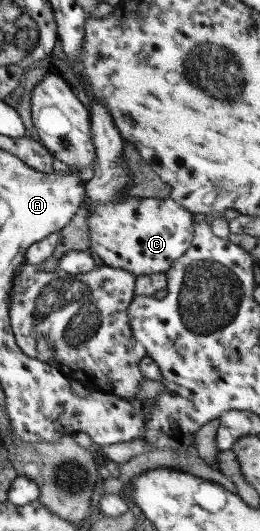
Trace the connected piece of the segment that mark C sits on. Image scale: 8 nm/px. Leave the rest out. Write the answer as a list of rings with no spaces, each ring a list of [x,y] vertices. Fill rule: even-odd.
[[[85,98],[90,118],[90,133],[94,147],[95,168],[85,179],[83,205],[88,211],[89,251],[98,255],[104,266],[122,269],[134,277],[147,273],[165,273],[175,259],[178,259],[193,238],[192,213],[186,211],[169,197],[158,200],[146,196],[137,198],[123,194],[125,185],[131,179],[131,171],[122,164],[124,141],[114,127],[108,111],[102,103]]]

